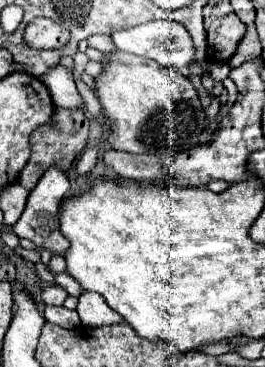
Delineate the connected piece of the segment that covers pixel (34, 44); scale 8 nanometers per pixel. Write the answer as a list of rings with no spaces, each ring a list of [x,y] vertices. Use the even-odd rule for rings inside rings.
[[[38,17],[25,29],[24,40],[28,46],[38,50],[51,50],[57,46],[65,46],[69,40],[69,32],[61,30],[57,22],[49,18]]]

